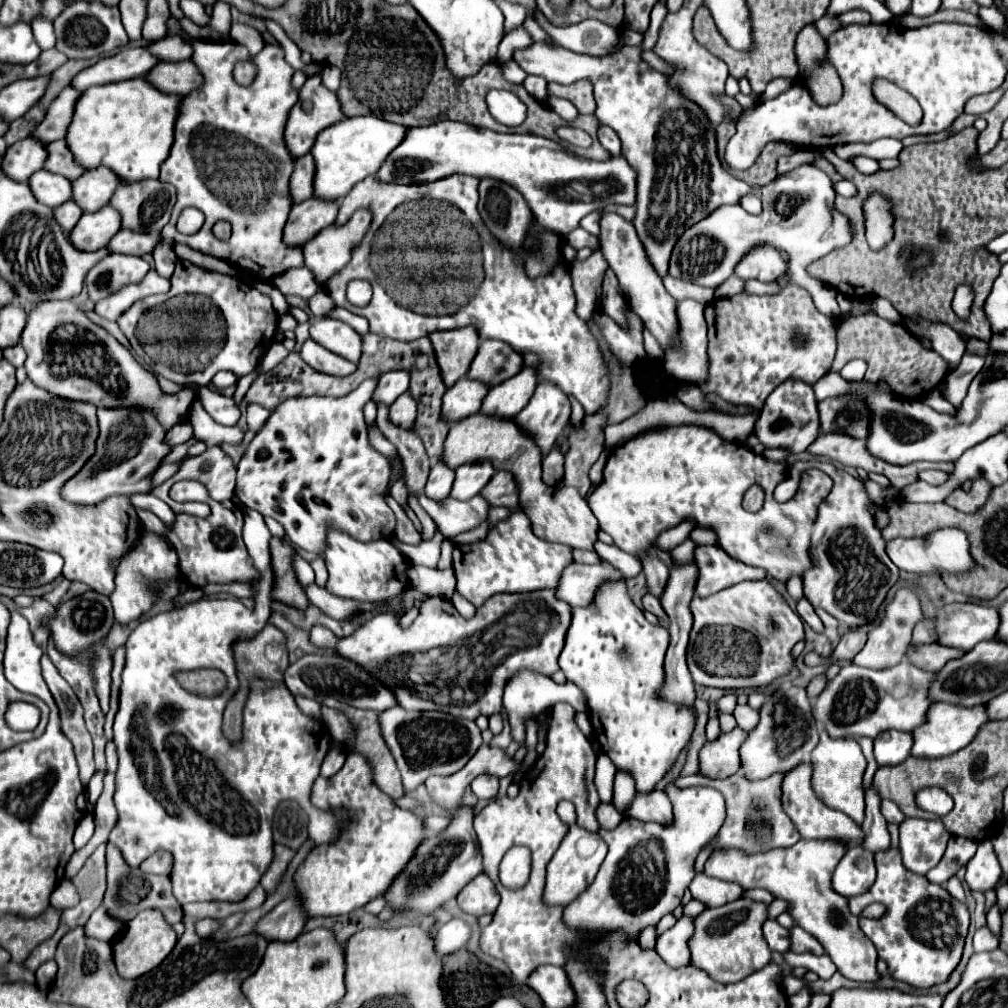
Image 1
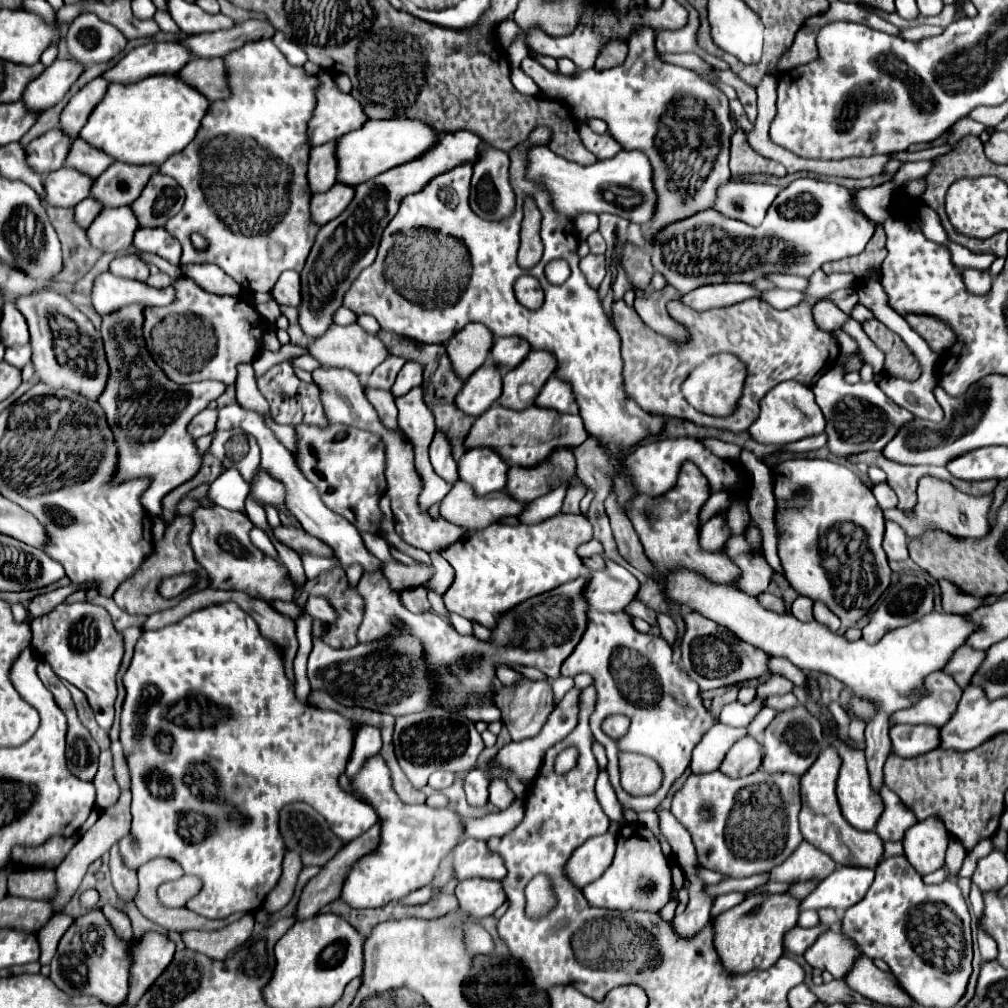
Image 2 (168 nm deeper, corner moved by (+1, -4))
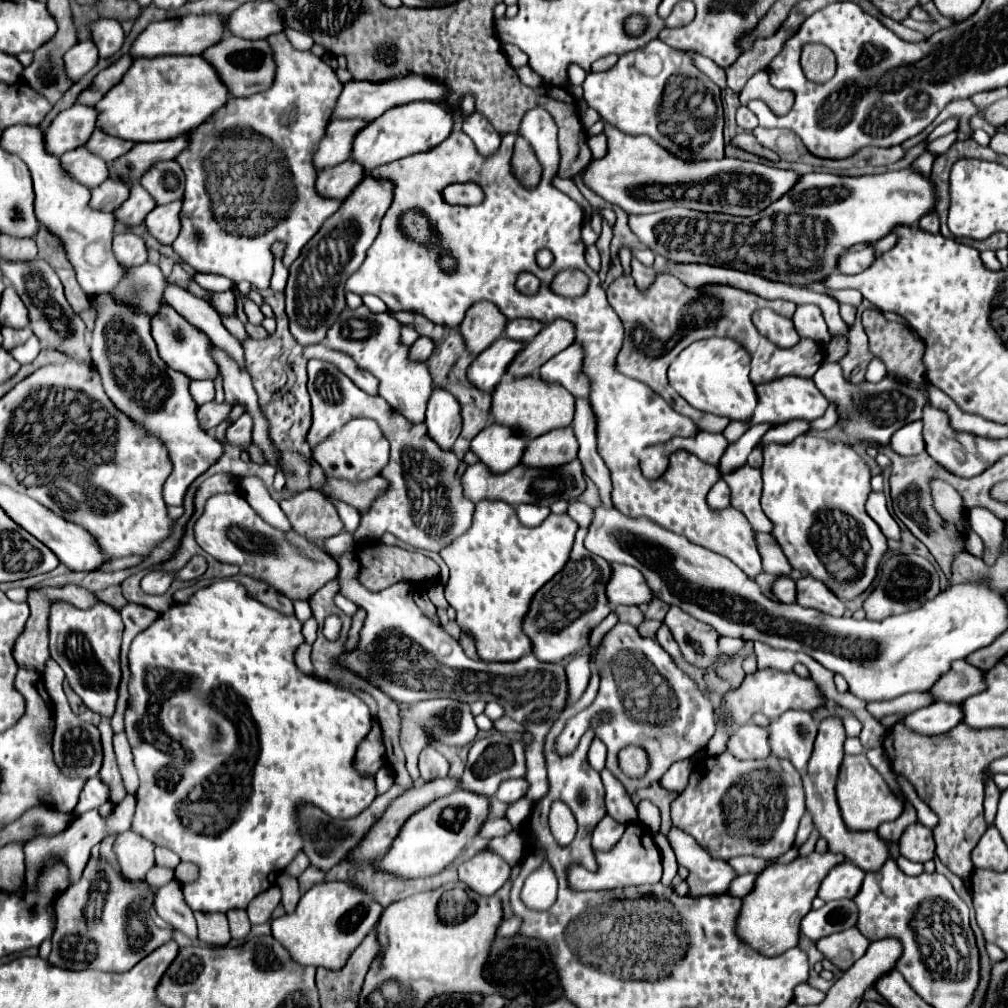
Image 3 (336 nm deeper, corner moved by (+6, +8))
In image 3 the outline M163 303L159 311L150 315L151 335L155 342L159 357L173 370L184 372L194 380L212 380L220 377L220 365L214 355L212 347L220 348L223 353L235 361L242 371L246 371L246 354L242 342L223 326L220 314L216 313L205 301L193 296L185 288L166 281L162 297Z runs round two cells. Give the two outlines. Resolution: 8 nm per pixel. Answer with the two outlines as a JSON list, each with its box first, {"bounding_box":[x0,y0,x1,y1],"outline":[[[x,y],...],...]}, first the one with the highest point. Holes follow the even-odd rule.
[{"bounding_box":[162,281,246,371],"outline":[[[168,281],[165,283],[162,301],[173,306],[190,324],[207,334],[214,347],[223,350],[242,371],[246,371],[246,354],[242,342],[223,326],[220,314],[208,305],[208,301]]]},{"bounding_box":[150,303,220,380],"outline":[[[162,303],[159,311],[150,315],[151,335],[155,342],[159,357],[173,370],[184,372],[194,380],[212,380],[220,377],[220,365],[212,355],[212,343],[198,327],[190,324],[183,315],[167,303]]]}]

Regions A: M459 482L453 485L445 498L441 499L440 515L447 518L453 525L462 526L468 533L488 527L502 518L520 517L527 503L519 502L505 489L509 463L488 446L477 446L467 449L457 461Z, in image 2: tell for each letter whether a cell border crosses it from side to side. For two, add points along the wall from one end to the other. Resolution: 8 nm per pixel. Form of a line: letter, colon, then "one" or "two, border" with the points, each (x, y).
A: two, border (459, 481), (465, 481), (478, 496), (484, 496), (497, 489), (504, 489)

